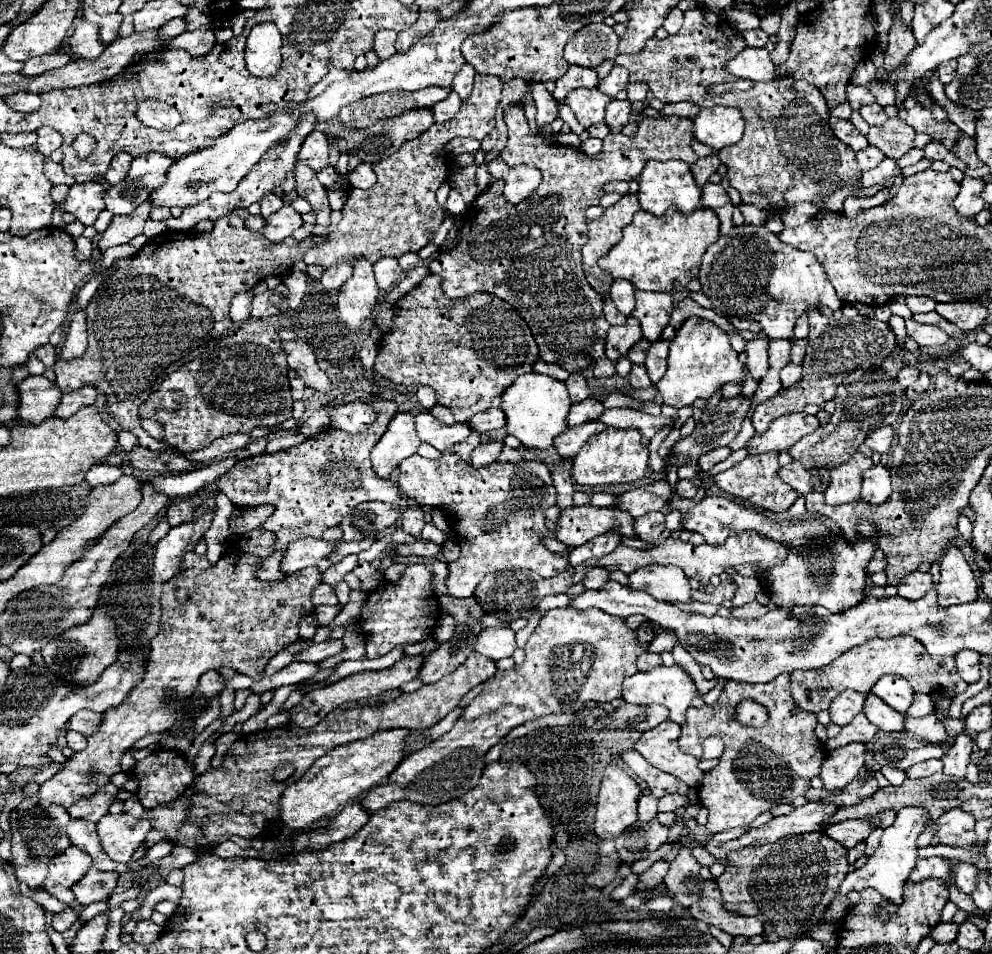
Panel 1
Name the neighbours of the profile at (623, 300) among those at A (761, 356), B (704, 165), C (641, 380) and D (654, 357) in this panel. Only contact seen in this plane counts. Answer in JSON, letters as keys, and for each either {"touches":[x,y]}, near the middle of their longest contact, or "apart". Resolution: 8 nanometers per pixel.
{"A":"apart","B":"apart","C":"apart","D":"apart"}

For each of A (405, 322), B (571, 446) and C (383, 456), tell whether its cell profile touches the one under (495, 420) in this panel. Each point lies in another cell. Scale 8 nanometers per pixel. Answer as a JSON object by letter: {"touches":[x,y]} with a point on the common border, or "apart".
{"A":{"touches":[483,411]},"B":"apart","C":"apart"}

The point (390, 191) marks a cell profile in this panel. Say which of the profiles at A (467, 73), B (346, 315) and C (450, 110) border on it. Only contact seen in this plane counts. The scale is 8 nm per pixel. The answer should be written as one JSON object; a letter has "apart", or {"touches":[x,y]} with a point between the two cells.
{"A":{"touches":[472,88]},"B":{"touches":[363,259]},"C":{"touches":[450,118]}}

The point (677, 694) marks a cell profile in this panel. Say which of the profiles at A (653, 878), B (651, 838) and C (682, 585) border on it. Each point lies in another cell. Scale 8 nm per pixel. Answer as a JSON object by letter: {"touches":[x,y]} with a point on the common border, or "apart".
{"A":"apart","B":"apart","C":"apart"}

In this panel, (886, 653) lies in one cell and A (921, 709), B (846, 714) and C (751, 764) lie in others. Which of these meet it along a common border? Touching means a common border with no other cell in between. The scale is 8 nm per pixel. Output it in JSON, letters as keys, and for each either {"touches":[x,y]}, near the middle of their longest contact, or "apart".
{"A":{"touches":[923,692]},"B":{"touches":[843,692]},"C":{"touches":[795,700]}}

